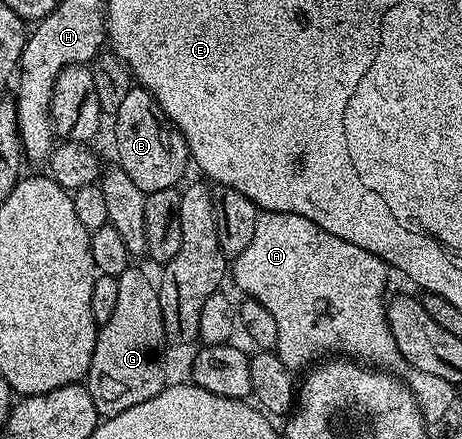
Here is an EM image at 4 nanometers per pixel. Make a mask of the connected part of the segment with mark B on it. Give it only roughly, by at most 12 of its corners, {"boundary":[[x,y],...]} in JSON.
{"boundary":[[134,84],[113,122],[116,165],[144,194],[190,169],[185,137]]}

